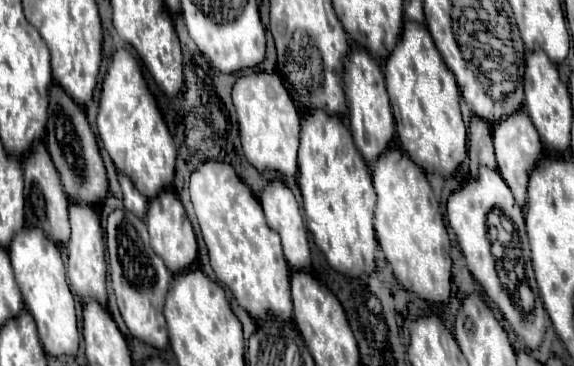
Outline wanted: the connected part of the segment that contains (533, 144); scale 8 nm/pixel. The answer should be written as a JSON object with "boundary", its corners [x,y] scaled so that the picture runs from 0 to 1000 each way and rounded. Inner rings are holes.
{"boundary":[[[904,301],[904,306],[883,317],[880,328],[873,328],[859,350],[859,383],[862,383],[862,421],[866,421],[869,475],[880,486],[883,508],[890,514],[901,557],[911,563],[918,552],[922,464],[929,459],[929,443],[936,443],[936,432],[943,432],[943,415],[946,415],[946,393],[943,393],[943,377],[936,366],[936,350],[929,344],[929,333],[922,333],[922,311],[915,301]]]}

